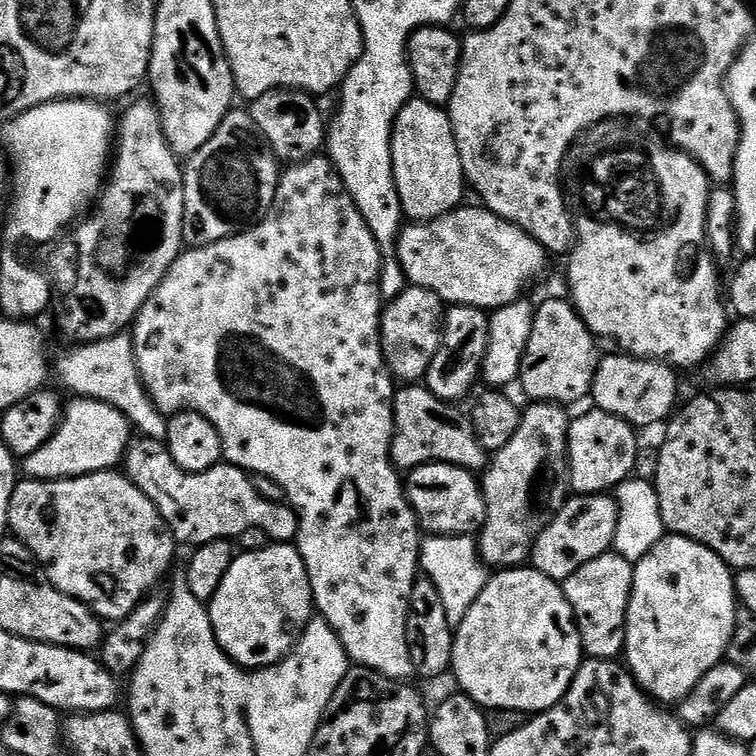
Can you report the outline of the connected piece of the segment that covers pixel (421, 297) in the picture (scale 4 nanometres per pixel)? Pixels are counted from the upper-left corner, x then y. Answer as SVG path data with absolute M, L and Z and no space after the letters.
M405 287L398 298L387 301L380 318L380 349L384 363L397 381L420 382L427 377L430 362L434 362L440 349L445 319L444 301L425 288Z

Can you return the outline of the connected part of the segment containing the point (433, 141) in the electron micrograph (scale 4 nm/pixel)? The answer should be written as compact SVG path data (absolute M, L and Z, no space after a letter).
M413 98L406 106L402 106L392 127L392 165L398 198L402 202L402 210L409 221L437 220L448 212L455 212L465 203L466 181L462 170L462 158L458 158L458 146L454 142L452 123L447 111L441 105Z

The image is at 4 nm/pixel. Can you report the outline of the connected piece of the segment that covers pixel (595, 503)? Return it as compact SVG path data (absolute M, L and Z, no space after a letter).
M573 495L564 501L560 512L544 527L542 534L538 534L532 547L531 567L537 568L554 581L568 580L570 574L586 566L586 562L594 562L594 558L613 551L617 530L618 506L611 495Z

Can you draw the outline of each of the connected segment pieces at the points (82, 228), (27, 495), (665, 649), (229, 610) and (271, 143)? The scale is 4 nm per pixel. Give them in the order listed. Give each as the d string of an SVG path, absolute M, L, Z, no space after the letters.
M145 98L145 100L140 100L137 104L132 104L128 109L124 112L124 117L119 117L118 120L118 135L114 140L114 159L110 164L110 171L106 177L106 183L100 189L100 195L94 205L94 207L83 217L82 222L77 223L75 225L74 231L76 233L73 234L72 240L68 240L65 244L57 243L55 247L56 249L52 252L52 257L48 260L48 273L46 273L46 279L50 285L50 308L51 311L56 311L56 324L60 327L60 332L65 336L66 339L72 340L68 342L75 342L77 345L79 344L93 344L94 342L98 342L99 340L105 340L106 338L110 338L111 336L119 336L125 330L131 329L132 325L136 323L136 315L142 310L142 306L146 306L146 302L150 298L150 294L154 294L154 290L158 286L158 282L162 282L162 278L166 278L166 274L170 270L170 266L174 266L174 262L180 257L180 253L185 251L186 245L184 243L184 231L182 230L182 222L184 221L184 170L182 167L181 157L176 155L175 150L170 147L168 144L168 139L164 137L164 131L162 130L162 122L160 121L160 112L156 108L155 103L151 99Z
M116 470L106 472L91 472L89 476L73 476L67 480L33 480L24 478L19 481L14 490L14 494L10 498L10 514L8 515L8 526L11 535L17 540L21 540L26 547L31 550L33 557L42 569L48 581L58 590L62 590L67 596L73 596L75 600L80 600L87 608L96 613L104 622L115 622L126 618L126 614L130 614L134 610L134 606L138 606L153 591L152 588L164 575L169 575L168 567L172 564L172 559L176 556L176 548L178 549L178 541L173 536L171 530L166 526L166 522L162 518L162 514L158 514L158 510L154 506L154 502L150 502L150 498L146 498L146 494L142 494L142 490L138 490L138 486L134 486L134 482L128 479L127 475L121 474Z
M671 534L665 535L664 539L659 540L654 546L654 550L650 550L650 554L646 554L641 560L635 561L634 564L634 571L632 573L632 597L628 603L628 625L626 625L626 638L624 639L623 650L623 655L625 657L628 656L628 660L626 659L628 671L631 672L637 684L644 689L645 693L653 701L663 702L665 705L672 703L672 705L675 705L677 702L684 700L698 686L702 674L706 674L715 664L719 664L725 659L728 651L728 643L734 634L737 607L738 601L736 599L734 572L733 569L724 563L724 559L718 554L714 554L706 546L702 546L690 538Z
M272 542L257 552L241 551L230 570L226 570L226 578L222 578L218 594L207 601L207 606L216 640L233 662L245 670L268 668L276 664L291 652L306 626L314 619L312 587L300 549L292 542Z
M275 88L251 101L252 121L277 161L291 166L321 155L326 144L326 116L324 120L316 100L315 95L299 92L297 88Z

